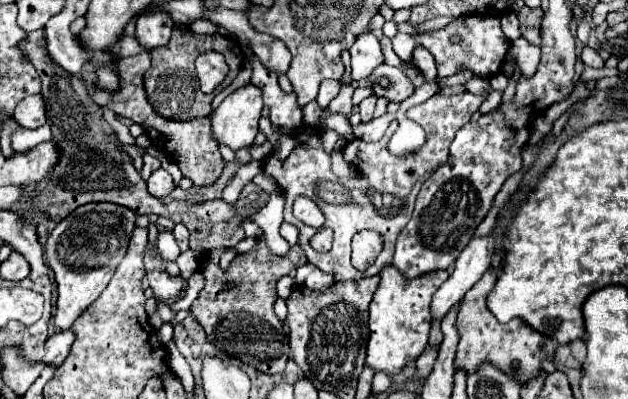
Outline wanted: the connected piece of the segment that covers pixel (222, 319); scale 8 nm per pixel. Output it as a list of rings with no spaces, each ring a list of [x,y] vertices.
[[[263,238],[259,240],[257,250],[239,254],[229,270],[223,270],[209,254],[203,254],[201,272],[205,286],[199,292],[197,300],[191,306],[195,320],[203,326],[207,340],[215,344],[229,358],[237,358],[243,364],[249,364],[265,374],[281,374],[289,360],[289,342],[285,336],[285,326],[273,312],[275,282],[299,266],[307,264],[307,256],[299,244],[291,246],[289,254],[279,258],[269,252]]]

